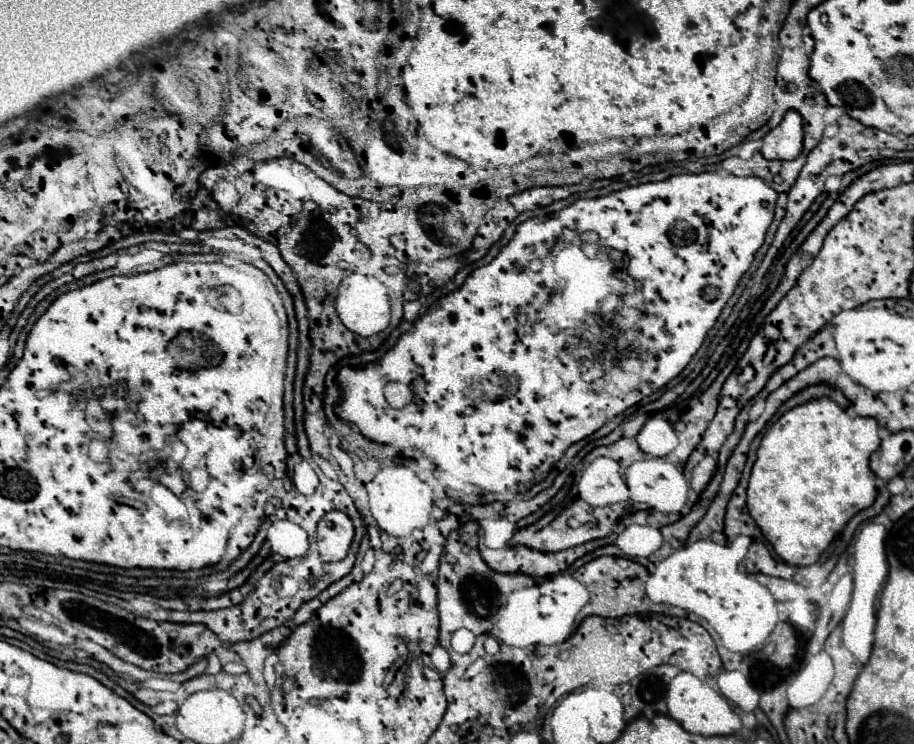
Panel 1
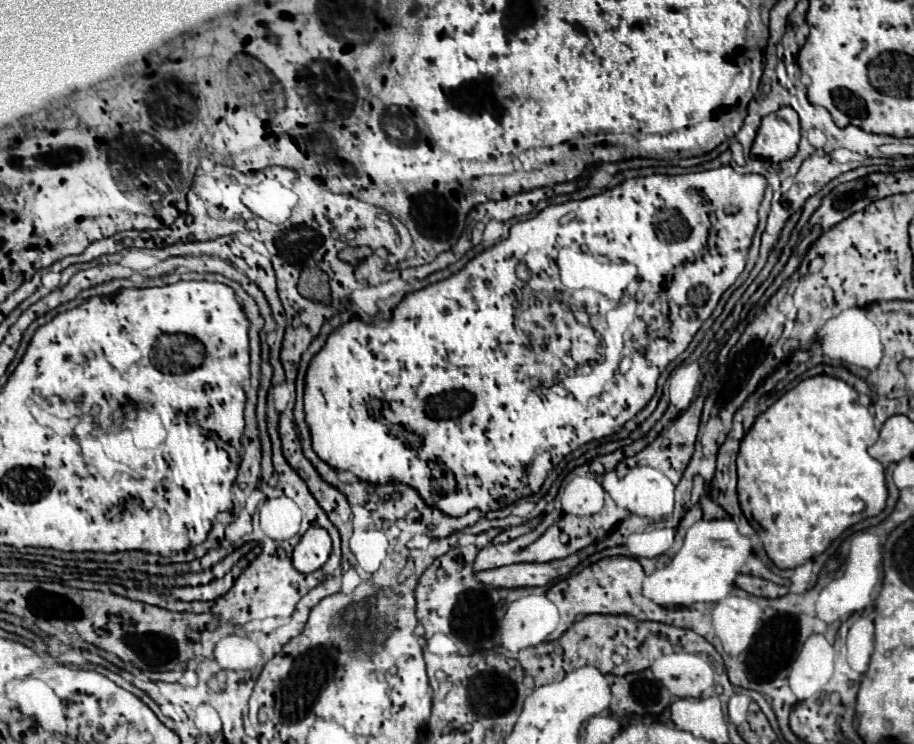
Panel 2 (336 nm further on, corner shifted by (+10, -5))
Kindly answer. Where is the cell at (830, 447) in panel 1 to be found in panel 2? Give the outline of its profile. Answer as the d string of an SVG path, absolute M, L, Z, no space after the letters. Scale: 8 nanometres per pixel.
M830 376L802 380L756 418L738 452L738 498L768 558L780 570L802 566L806 560L822 554L848 526L884 510L888 498L884 466L868 454L868 448L876 440L874 416L866 406L858 404L858 392Z

